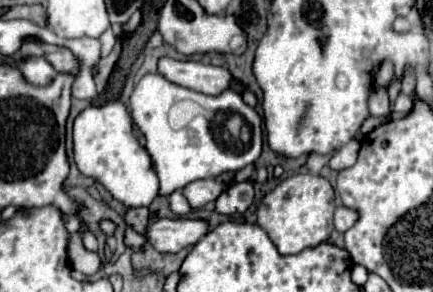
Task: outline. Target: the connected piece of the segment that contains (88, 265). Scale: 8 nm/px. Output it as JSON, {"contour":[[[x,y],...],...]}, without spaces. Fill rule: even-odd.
{"contour":[[[75,232],[75,234],[69,236],[69,242],[67,242],[67,258],[69,258],[69,264],[75,270],[79,270],[79,272],[83,272],[87,276],[95,274],[101,268],[101,260],[99,260],[97,252],[91,252],[91,250],[87,250],[83,246],[79,232]]]}

